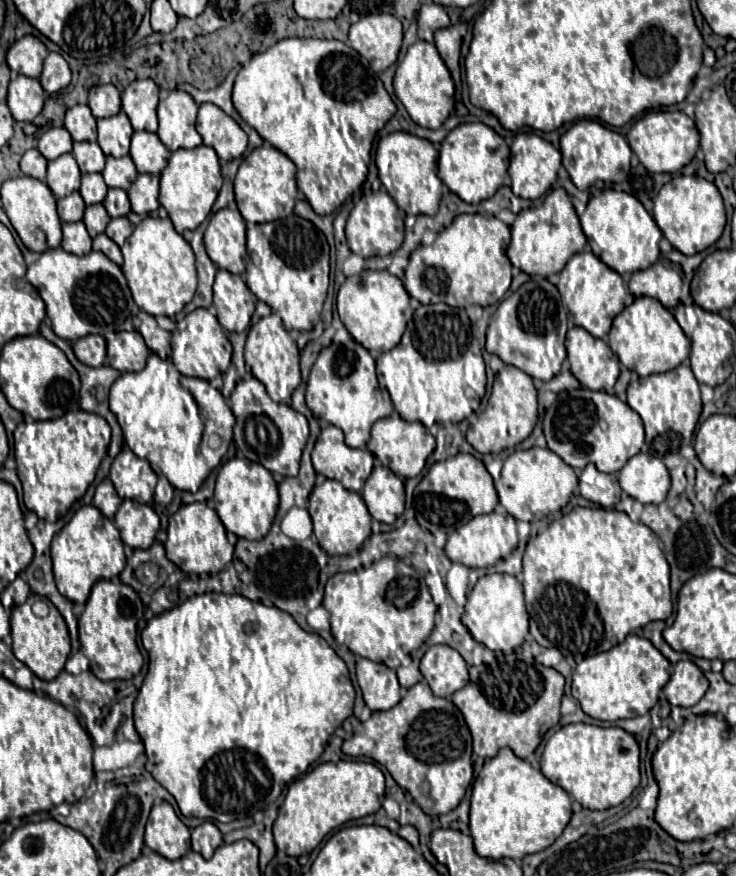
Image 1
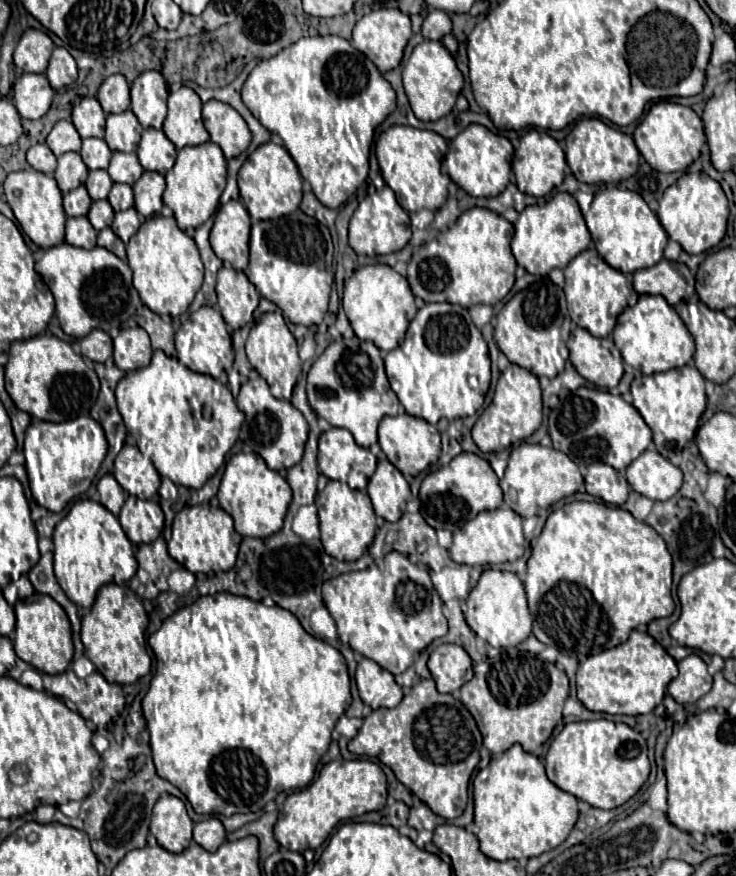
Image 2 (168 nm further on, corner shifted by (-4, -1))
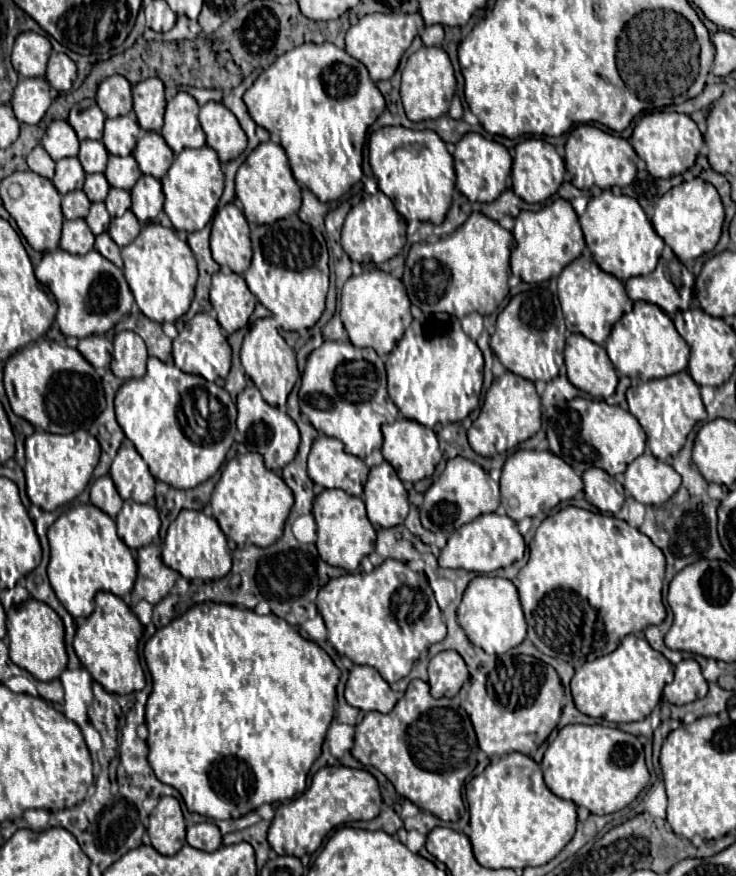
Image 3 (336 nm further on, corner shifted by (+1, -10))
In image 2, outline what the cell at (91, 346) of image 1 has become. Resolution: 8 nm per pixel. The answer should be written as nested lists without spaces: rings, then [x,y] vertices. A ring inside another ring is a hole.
[[[92,330],[80,340],[80,354],[92,362],[106,362],[112,356],[112,338],[102,330]]]

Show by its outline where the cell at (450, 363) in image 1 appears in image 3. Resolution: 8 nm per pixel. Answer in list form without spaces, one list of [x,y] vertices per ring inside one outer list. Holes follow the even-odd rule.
[[[437,313],[415,319],[391,351],[385,367],[391,401],[399,407],[403,417],[425,427],[433,429],[437,423],[463,421],[480,404],[483,354],[477,343],[463,333],[459,319],[453,315]]]

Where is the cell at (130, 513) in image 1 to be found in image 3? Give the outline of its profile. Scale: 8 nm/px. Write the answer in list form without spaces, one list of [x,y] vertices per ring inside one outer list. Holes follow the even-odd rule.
[[[127,499],[123,503],[123,509],[115,517],[115,521],[117,521],[119,537],[131,549],[151,545],[153,539],[159,535],[159,527],[161,527],[157,509],[151,505],[135,503],[133,499]]]

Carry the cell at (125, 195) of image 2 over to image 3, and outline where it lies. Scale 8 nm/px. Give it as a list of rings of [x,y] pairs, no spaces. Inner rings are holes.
[[[111,189],[107,199],[105,199],[105,205],[107,205],[107,211],[111,217],[117,217],[117,215],[123,215],[129,207],[131,207],[131,195],[129,191],[125,189]]]

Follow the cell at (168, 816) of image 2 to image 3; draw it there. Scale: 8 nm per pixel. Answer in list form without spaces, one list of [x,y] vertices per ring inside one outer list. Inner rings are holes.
[[[161,797],[149,815],[147,835],[161,855],[175,855],[185,845],[185,819],[175,797]]]

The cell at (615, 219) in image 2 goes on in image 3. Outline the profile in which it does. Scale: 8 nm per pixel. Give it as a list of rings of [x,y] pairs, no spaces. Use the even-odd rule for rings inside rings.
[[[603,191],[601,195],[589,201],[585,213],[579,217],[579,223],[587,247],[603,271],[615,275],[621,281],[627,281],[631,277],[649,275],[655,269],[665,243],[655,233],[645,211],[633,197],[613,195],[611,191]]]

